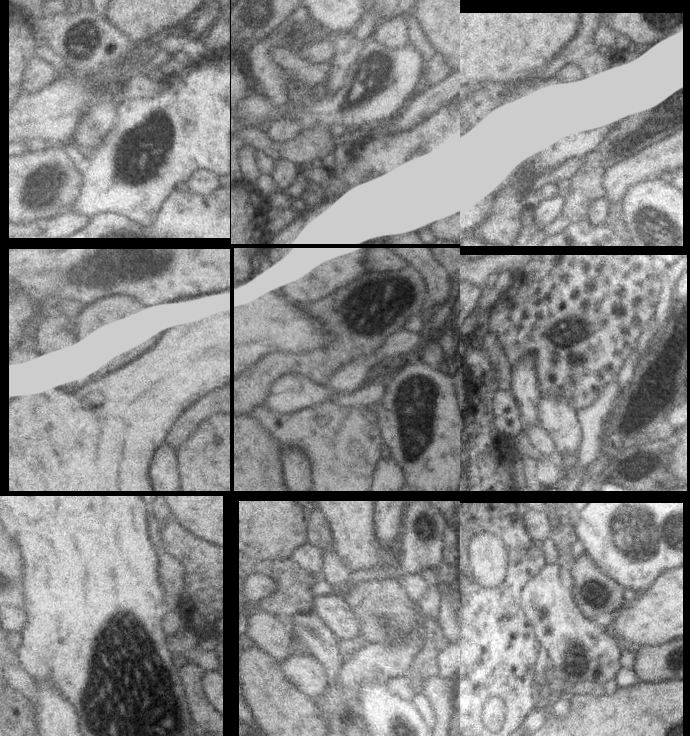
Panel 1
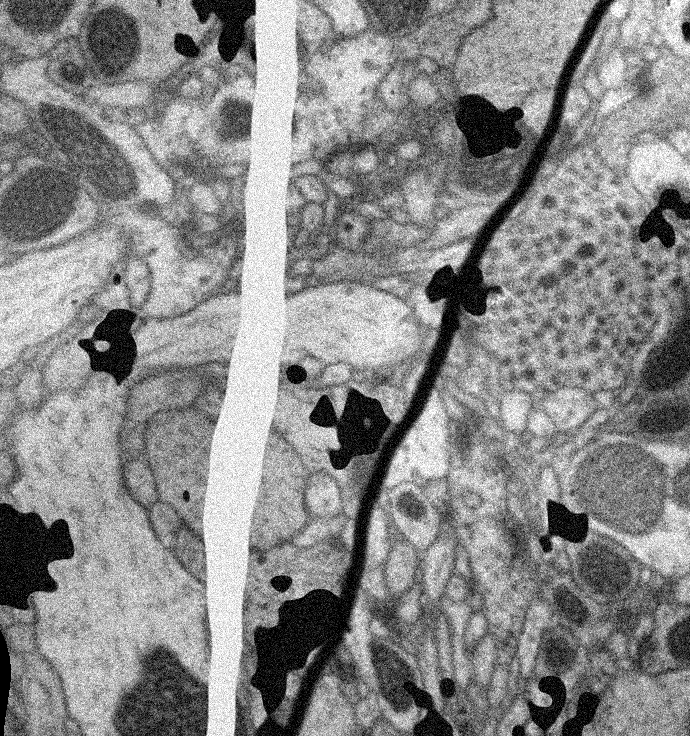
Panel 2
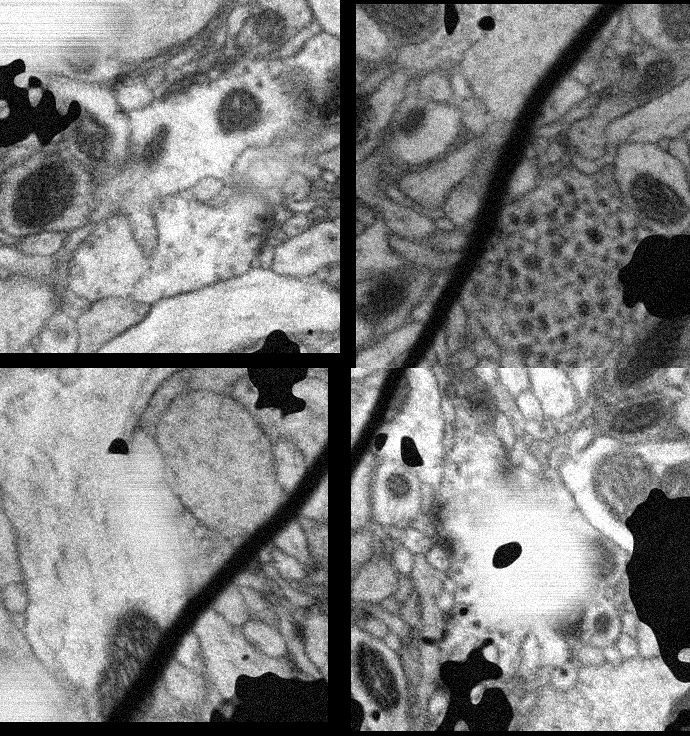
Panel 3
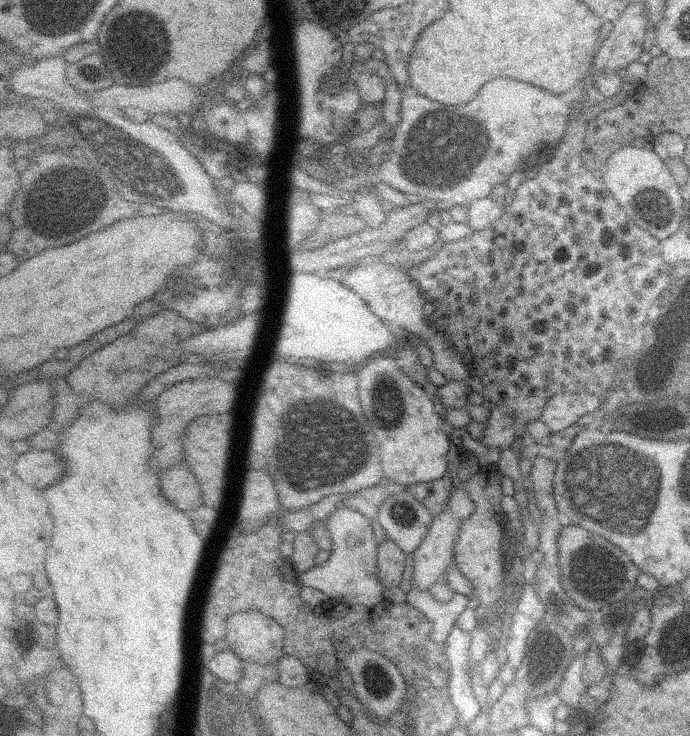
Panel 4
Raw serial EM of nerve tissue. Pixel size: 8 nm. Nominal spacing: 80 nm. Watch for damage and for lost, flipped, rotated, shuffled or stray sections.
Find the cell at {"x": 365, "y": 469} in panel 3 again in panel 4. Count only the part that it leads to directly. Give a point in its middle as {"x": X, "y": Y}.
{"x": 351, "y": 577}

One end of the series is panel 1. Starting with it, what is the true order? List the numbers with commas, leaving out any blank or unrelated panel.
1, 3, 2, 4

